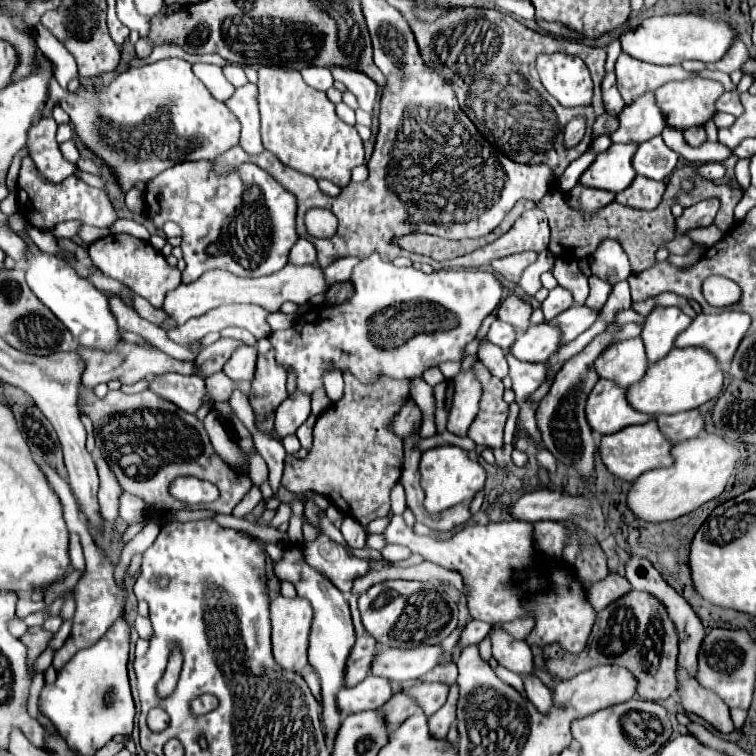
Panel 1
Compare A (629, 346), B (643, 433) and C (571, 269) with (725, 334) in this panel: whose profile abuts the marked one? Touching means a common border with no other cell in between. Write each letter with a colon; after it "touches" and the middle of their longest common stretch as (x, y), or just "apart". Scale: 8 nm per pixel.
A: apart
B: apart
C: apart

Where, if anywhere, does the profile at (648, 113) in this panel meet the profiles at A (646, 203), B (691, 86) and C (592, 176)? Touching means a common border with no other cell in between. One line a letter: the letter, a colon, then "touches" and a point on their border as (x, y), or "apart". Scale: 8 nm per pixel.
A: apart
B: touches (659, 109)
C: touches (625, 143)

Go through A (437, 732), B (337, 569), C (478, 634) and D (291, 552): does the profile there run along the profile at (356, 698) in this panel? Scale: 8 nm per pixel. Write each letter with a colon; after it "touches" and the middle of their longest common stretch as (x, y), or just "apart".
A: apart
B: apart
C: apart
D: touches (336, 702)

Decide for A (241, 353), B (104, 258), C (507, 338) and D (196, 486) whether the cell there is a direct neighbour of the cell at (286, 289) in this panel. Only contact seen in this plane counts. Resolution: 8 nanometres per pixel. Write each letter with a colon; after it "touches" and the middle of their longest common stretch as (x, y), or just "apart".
A: apart
B: touches (167, 293)
C: apart
D: apart

